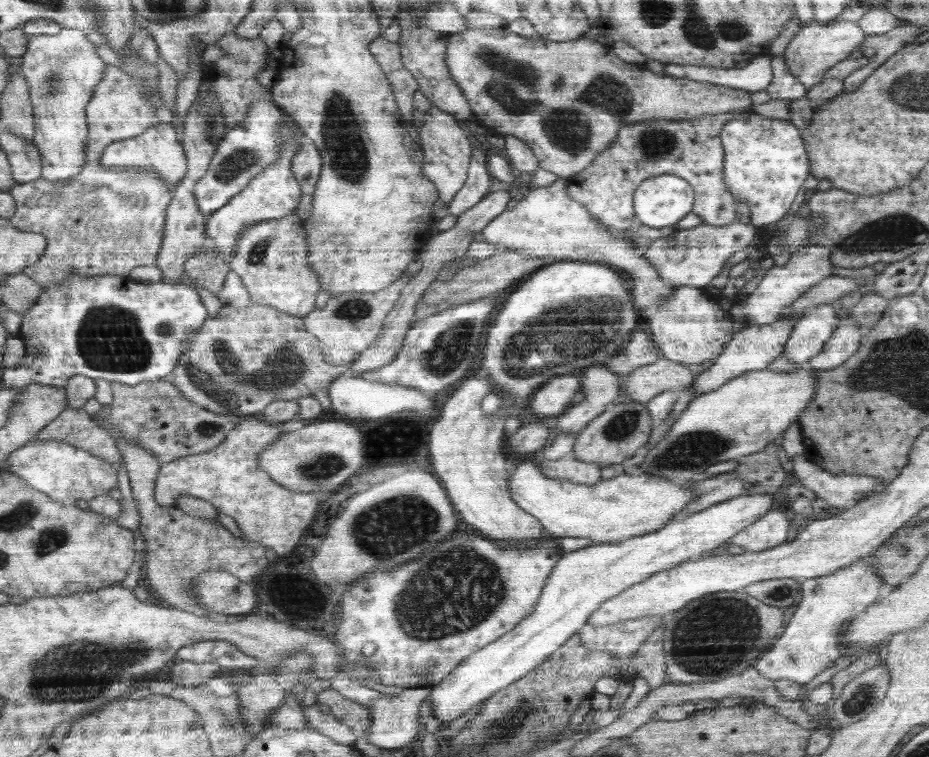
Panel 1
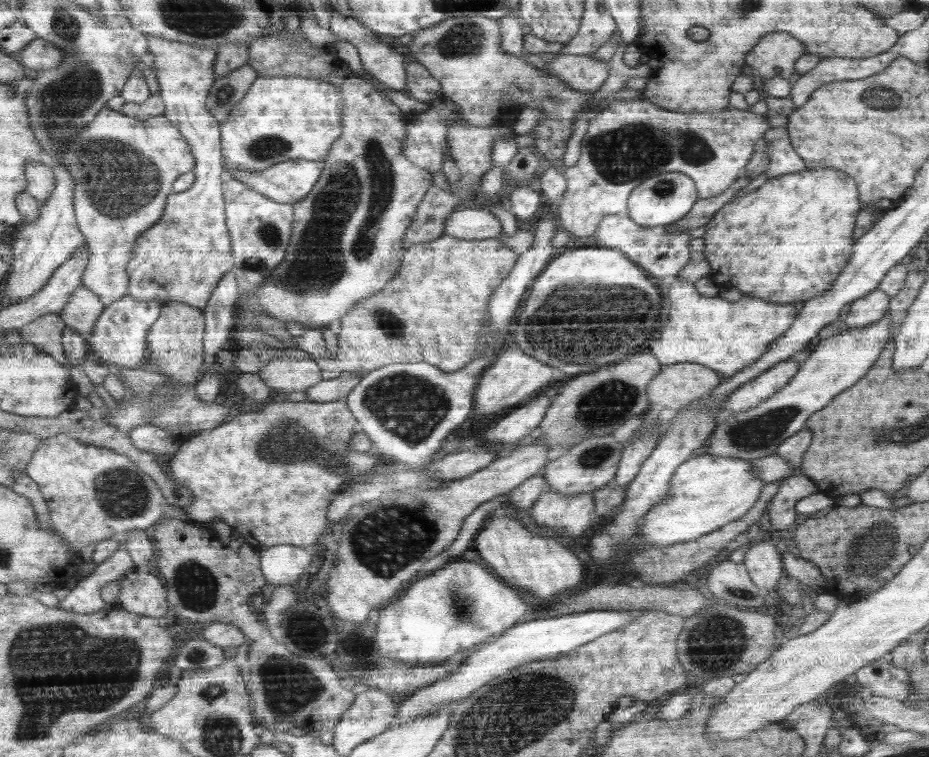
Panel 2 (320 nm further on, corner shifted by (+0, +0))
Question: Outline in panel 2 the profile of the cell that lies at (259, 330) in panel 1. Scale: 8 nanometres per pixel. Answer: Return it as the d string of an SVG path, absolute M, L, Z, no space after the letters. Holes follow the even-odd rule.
M278 358L260 368L257 374L271 390L287 394L314 388L323 380L322 368L313 358Z

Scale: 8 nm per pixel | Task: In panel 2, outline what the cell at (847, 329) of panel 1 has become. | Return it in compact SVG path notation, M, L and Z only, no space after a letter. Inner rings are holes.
M879 288L874 293L868 294L858 301L852 302L850 312L846 316L844 327L847 330L854 328L866 328L870 324L874 324L876 320L880 320L888 312L889 297Z

